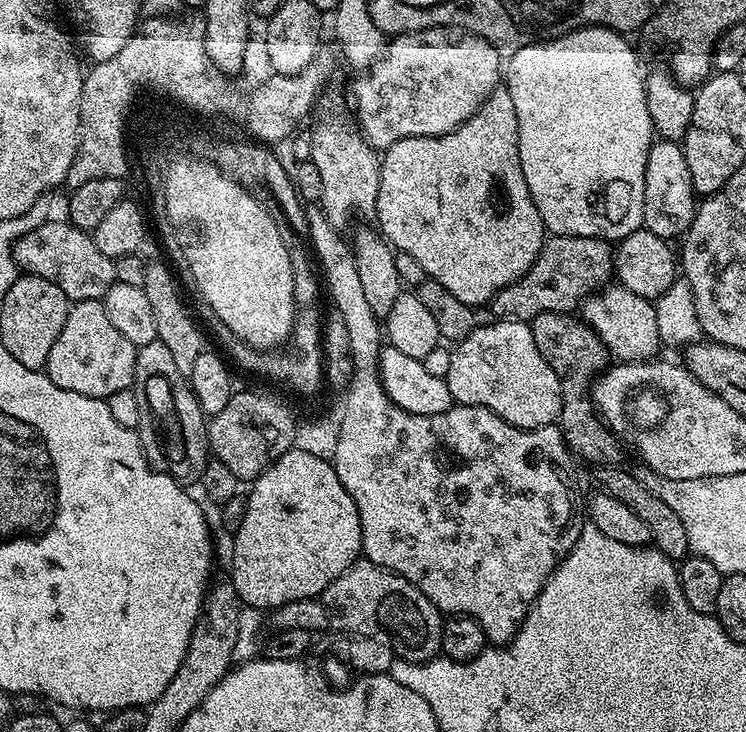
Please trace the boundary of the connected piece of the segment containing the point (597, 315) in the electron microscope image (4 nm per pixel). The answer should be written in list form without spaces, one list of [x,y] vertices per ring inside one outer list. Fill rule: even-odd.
[[[605,286],[589,296],[582,305],[582,319],[596,331],[605,348],[620,362],[651,361],[654,356],[651,350],[640,347],[643,344],[661,343],[655,303],[638,298],[638,294],[630,294],[630,290],[619,286]],[[632,324],[648,324],[648,329],[645,332],[632,332]]]

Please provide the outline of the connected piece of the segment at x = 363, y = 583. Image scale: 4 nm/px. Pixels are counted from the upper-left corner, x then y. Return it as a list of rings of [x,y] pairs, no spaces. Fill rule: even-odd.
[[[357,559],[355,564],[319,596],[283,604],[275,609],[274,616],[281,629],[301,628],[313,634],[328,627],[329,633],[350,636],[379,636],[392,647],[399,659],[415,664],[425,664],[441,655],[440,643],[445,617],[439,608],[419,592],[414,585],[398,574],[370,562]]]

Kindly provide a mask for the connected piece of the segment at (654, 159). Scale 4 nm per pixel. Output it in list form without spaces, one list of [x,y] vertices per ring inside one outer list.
[[[657,139],[646,158],[644,179],[644,222],[650,234],[669,242],[683,237],[694,222],[698,207],[698,194],[690,178],[690,166],[686,166],[683,147],[675,140]]]

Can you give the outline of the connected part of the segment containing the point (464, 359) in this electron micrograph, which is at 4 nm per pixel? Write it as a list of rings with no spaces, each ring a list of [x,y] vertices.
[[[497,319],[496,324],[481,323],[476,329],[471,332],[465,340],[459,341],[451,349],[452,357],[450,358],[450,370],[446,377],[448,381],[448,389],[452,395],[453,401],[456,404],[469,404],[475,408],[489,408],[496,416],[500,416],[508,424],[514,425],[515,428],[522,428],[525,430],[535,430],[538,428],[546,428],[555,425],[560,419],[560,412],[564,409],[564,399],[562,398],[562,386],[560,385],[560,376],[550,366],[550,362],[546,362],[546,358],[542,358],[542,354],[538,350],[538,342],[534,342],[534,334],[532,333],[531,323],[523,320],[501,320]]]

